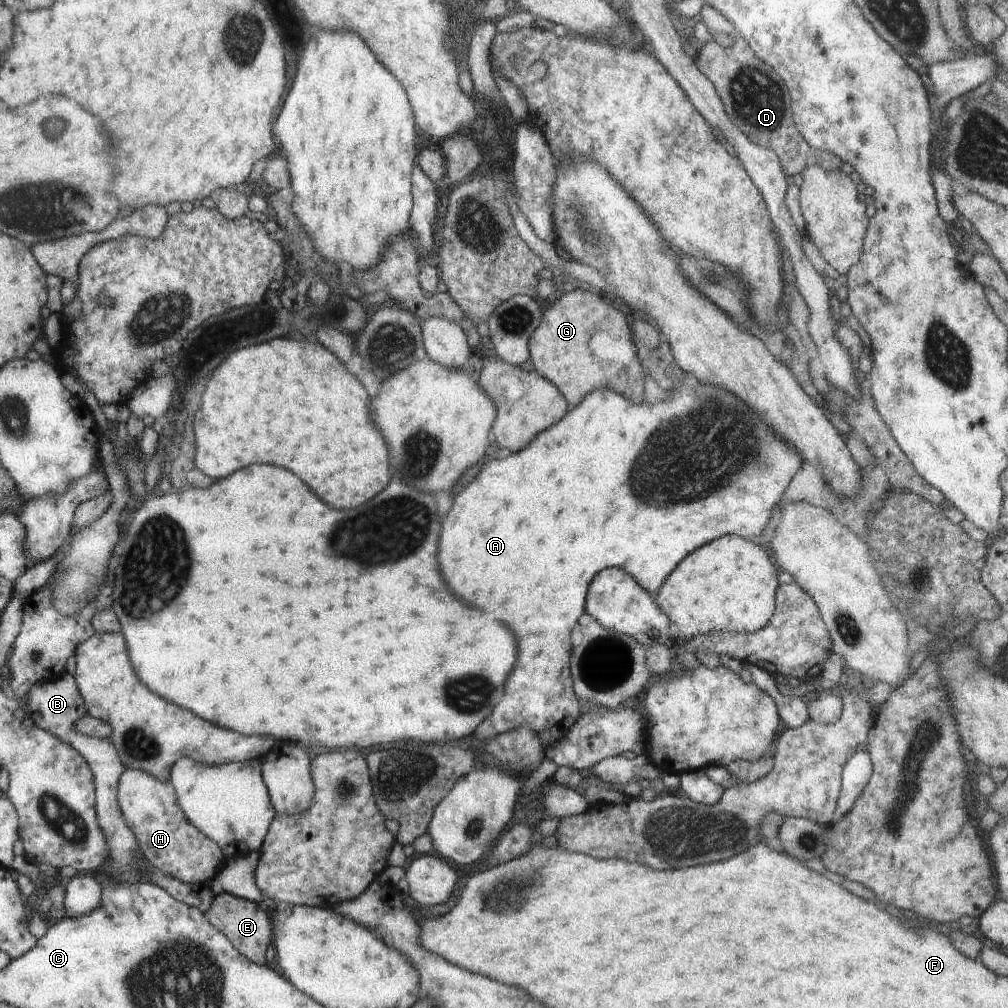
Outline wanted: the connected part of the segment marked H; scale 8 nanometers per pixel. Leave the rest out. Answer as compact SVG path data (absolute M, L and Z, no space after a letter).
M128 768L120 776L117 800L141 854L147 863L156 866L164 874L192 885L196 882L205 884L210 883L226 866L227 859L219 845L204 836L196 826L192 826L180 810L176 790L170 780L164 782L144 770Z

